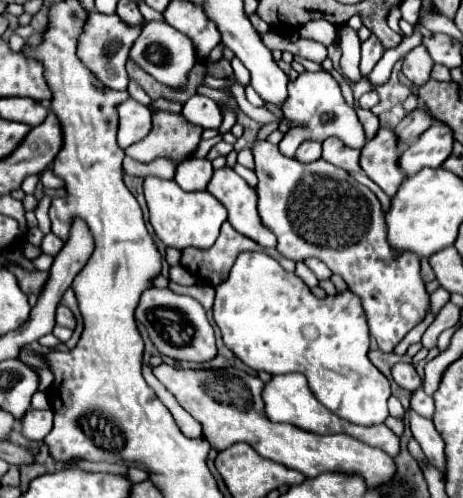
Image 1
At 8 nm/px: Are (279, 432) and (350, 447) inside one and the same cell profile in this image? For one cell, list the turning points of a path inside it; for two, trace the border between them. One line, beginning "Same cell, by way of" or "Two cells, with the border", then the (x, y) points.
Same cell, by way of (298, 448), (315, 454)

